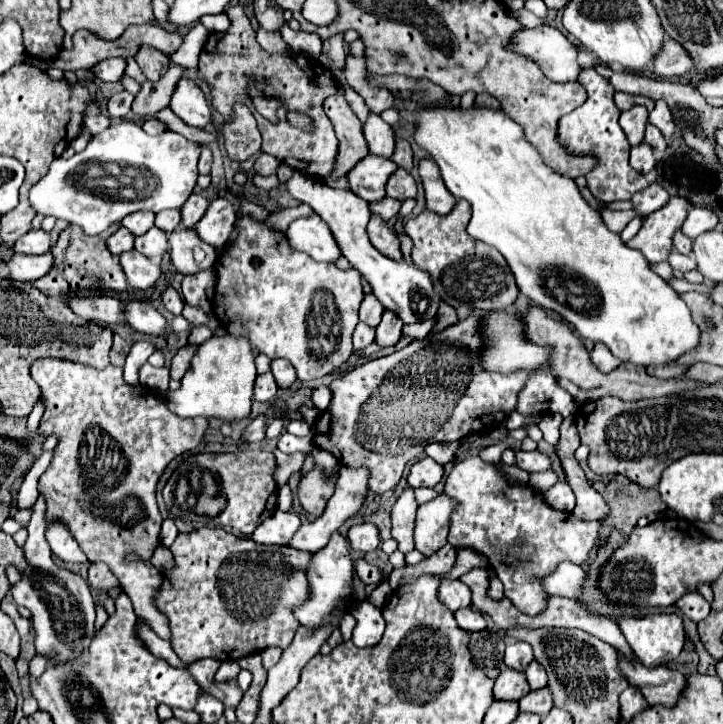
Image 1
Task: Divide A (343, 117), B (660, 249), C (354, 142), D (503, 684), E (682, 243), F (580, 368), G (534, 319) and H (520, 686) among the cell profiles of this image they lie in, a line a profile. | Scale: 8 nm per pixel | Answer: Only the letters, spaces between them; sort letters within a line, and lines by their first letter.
A C
B
D H
E
F G

